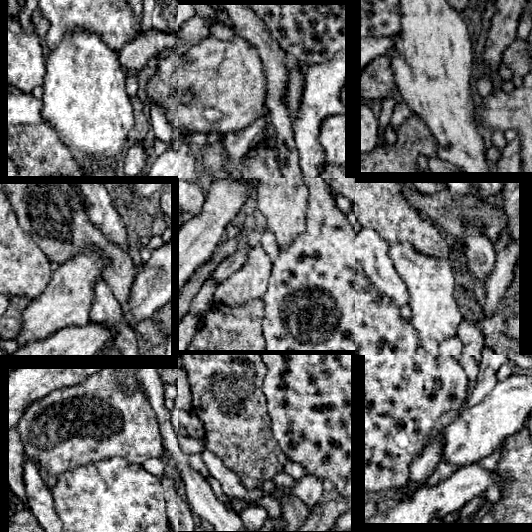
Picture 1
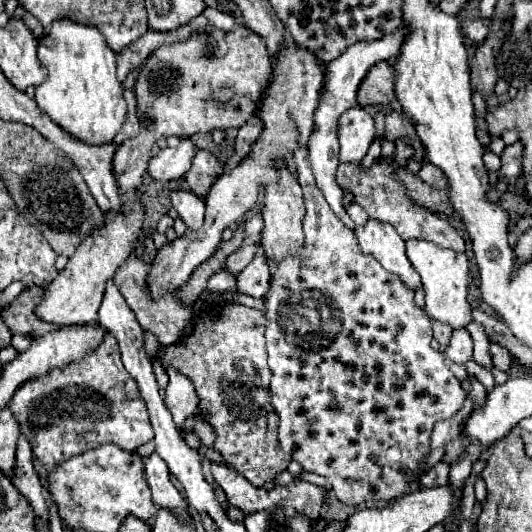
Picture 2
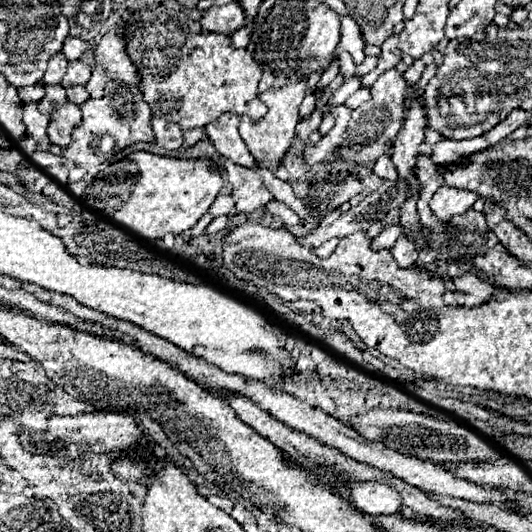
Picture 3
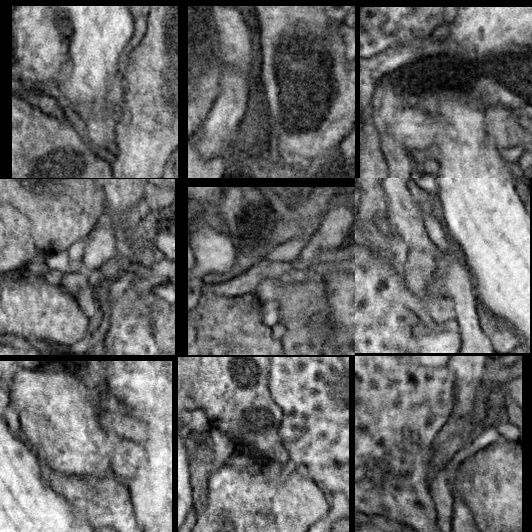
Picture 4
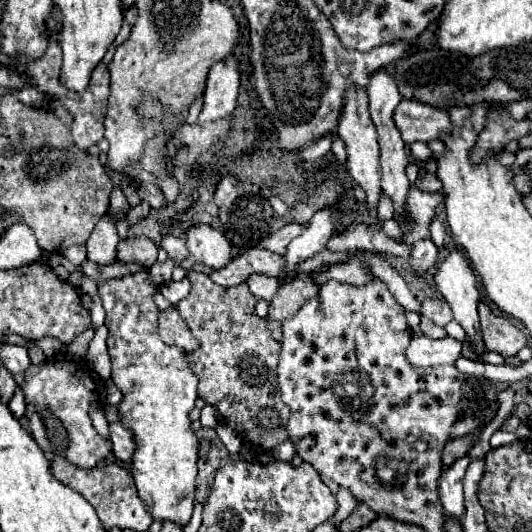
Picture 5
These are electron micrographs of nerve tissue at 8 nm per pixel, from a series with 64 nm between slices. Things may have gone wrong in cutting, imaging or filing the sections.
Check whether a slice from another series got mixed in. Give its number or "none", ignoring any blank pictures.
3

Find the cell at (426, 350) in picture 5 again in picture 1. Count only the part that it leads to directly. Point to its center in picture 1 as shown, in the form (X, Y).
(451, 349)

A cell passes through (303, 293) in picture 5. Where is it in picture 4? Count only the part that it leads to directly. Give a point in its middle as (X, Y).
(292, 305)

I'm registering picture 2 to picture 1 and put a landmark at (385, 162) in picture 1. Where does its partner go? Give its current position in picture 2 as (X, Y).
(379, 168)

